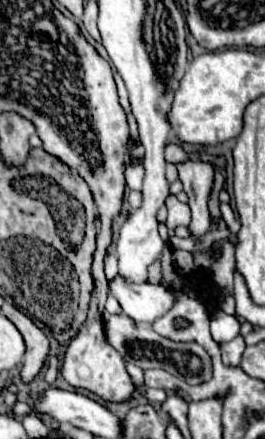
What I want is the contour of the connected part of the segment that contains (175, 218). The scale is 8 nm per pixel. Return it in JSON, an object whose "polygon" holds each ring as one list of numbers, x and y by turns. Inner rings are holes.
{"polygon":[[169,196,167,198,167,226,169,228,175,228,177,224,189,224,191,220,191,212,189,212,189,206,179,202,175,196]]}

